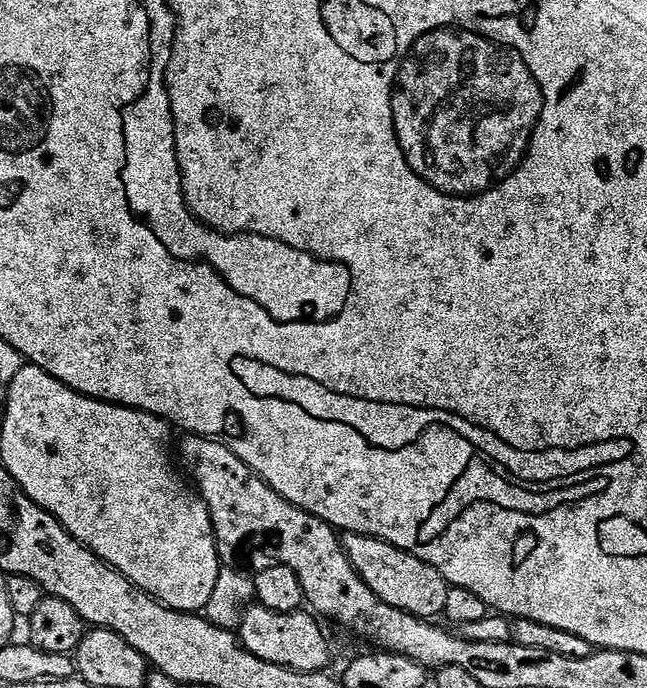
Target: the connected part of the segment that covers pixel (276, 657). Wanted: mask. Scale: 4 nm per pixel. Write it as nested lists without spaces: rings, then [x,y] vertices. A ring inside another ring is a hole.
[[[256,602],[244,611],[244,617],[240,620],[238,643],[247,652],[254,654],[254,658],[262,658],[274,666],[295,672],[324,672],[332,660],[332,644],[319,622],[308,610],[282,614],[266,610],[266,606]]]

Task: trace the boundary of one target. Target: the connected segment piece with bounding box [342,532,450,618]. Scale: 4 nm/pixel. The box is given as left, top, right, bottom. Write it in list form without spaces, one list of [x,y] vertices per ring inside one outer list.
[[[353,532],[343,533],[342,543],[346,558],[358,570],[362,582],[382,598],[392,608],[397,608],[403,612],[409,612],[412,616],[420,617],[424,612],[428,612],[433,618],[439,617],[446,606],[446,594],[449,584],[422,558],[414,558],[414,554],[398,550],[385,540],[379,540],[366,534],[354,534]]]

